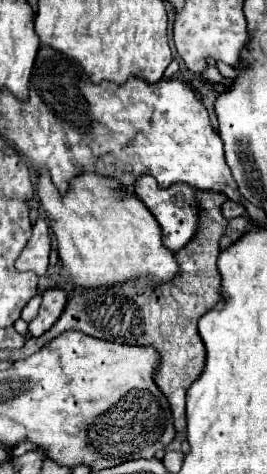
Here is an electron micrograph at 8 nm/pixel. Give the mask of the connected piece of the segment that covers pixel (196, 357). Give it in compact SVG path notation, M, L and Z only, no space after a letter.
M196 190L196 202L198 202L198 230L196 234L192 236L192 240L180 248L176 252L176 260L178 260L178 274L166 282L166 284L160 284L160 286L154 286L148 278L140 278L140 280L128 280L124 284L114 284L112 286L104 286L104 288L94 288L94 290L82 290L82 288L74 288L66 306L64 306L64 312L62 316L56 320L56 324L44 332L42 336L38 338L28 338L24 348L20 350L20 358L26 358L34 352L38 352L46 342L50 342L52 338L56 338L58 334L66 332L66 330L78 330L78 332L84 332L88 336L94 336L94 338L104 338L104 340L110 340L110 342L120 342L120 344L148 344L148 346L154 346L160 356L162 356L162 364L158 366L156 370L156 384L162 386L170 406L172 406L172 416L174 416L174 426L176 426L176 432L184 432L186 430L186 392L188 388L200 378L202 370L204 370L204 364L206 364L206 348L204 348L204 342L196 330L196 322L198 322L198 316L206 314L206 310L210 310L218 300L220 300L220 272L216 268L216 260L218 260L218 254L220 254L220 236L226 228L226 218L222 216L220 212L220 206L228 200L224 194L218 194L218 192L202 192L202 190Z

